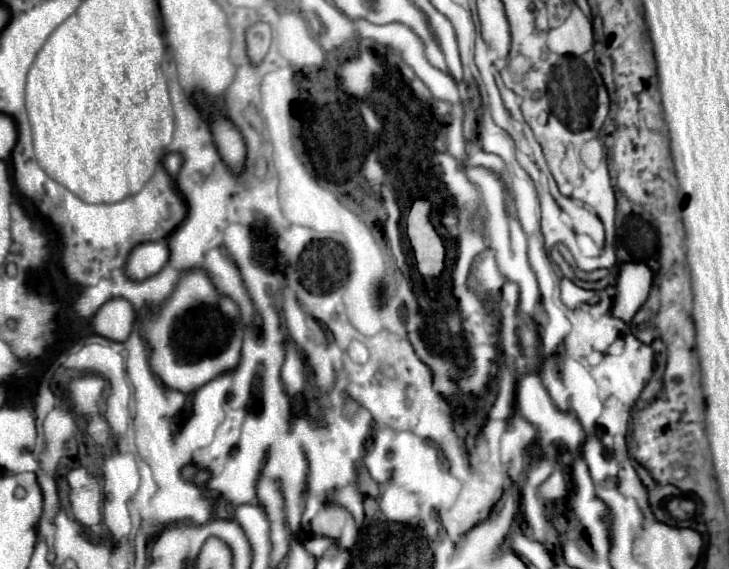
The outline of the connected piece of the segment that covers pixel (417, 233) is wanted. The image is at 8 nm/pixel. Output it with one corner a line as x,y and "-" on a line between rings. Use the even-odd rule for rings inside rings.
416,200
408,212
408,238
416,256
418,272
426,278
426,282
432,282
434,276
440,276
444,268
444,244
442,238
434,232
430,220
430,202
428,200

